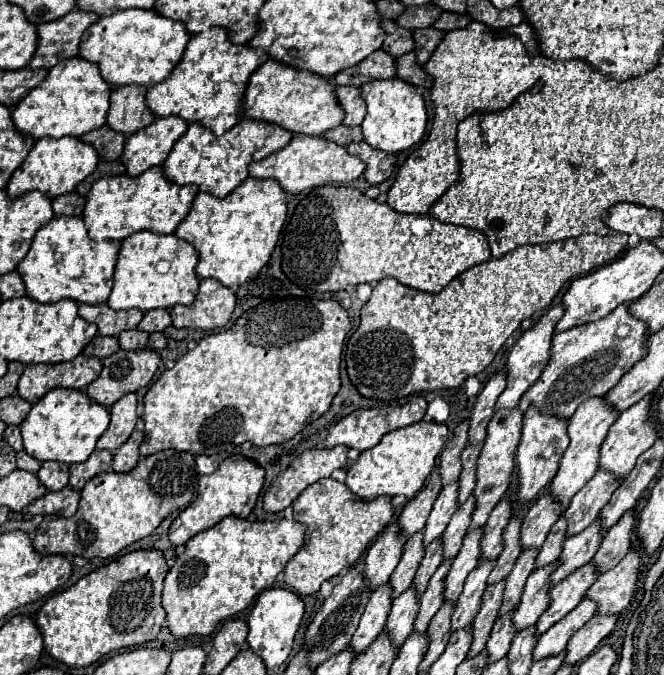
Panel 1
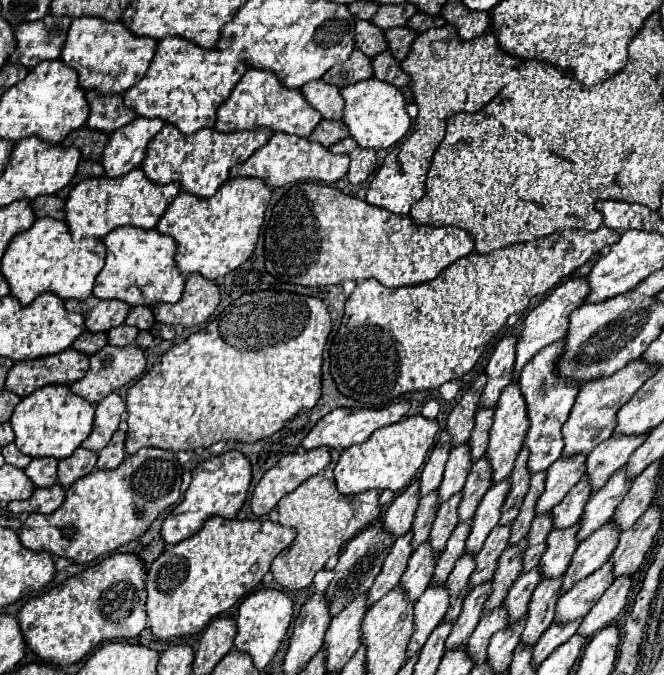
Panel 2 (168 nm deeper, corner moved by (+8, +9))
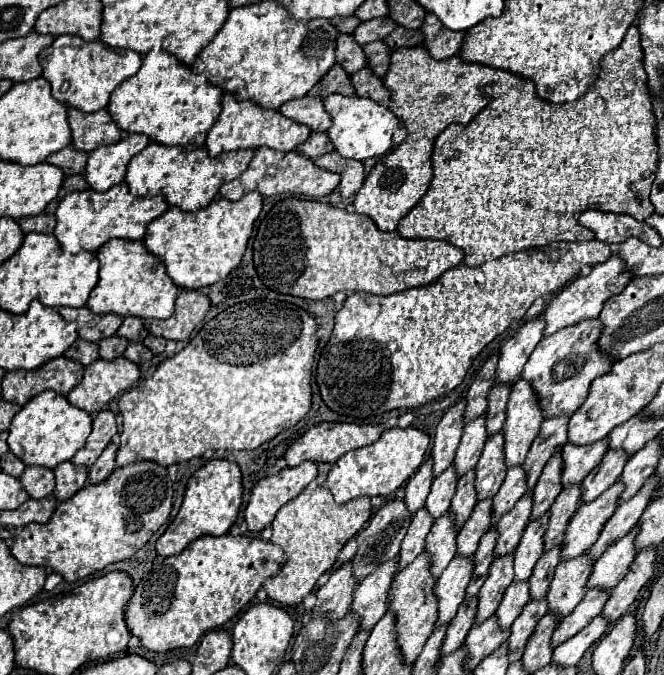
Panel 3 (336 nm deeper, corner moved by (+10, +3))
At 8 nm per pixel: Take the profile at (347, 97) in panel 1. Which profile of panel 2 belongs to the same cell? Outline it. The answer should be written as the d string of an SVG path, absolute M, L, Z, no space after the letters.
M313 80L311 84L305 84L301 88L305 100L321 112L323 118L327 120L341 120L343 116L343 98L339 96L339 88L323 82L323 80Z

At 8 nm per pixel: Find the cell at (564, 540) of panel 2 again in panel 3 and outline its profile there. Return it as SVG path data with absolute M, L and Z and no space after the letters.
M621 480L609 486L609 490L605 490L605 494L601 494L593 502L581 504L581 508L569 522L561 558L577 558L585 550L589 550L589 546L593 546L605 522L613 516L617 508L617 498L621 498Z

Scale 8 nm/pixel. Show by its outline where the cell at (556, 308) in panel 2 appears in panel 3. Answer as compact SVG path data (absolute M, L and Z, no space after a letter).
M613 254L607 262L603 264L595 264L591 268L591 274L585 276L585 278L577 278L573 280L569 286L565 286L547 306L547 310L543 312L543 320L545 320L545 336L565 328L565 326L573 326L577 324L579 320L585 320L585 318L597 318L603 310L603 304L611 298L611 296L617 296L621 294L621 290L625 290L625 286L631 282L633 274L625 268L623 260Z

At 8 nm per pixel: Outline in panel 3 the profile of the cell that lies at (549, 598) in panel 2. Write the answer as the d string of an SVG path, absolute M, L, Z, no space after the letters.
M589 552L573 560L561 560L547 594L549 610L555 610L559 618L567 616L583 600L587 592L585 580L589 580L591 570L593 562L589 562Z

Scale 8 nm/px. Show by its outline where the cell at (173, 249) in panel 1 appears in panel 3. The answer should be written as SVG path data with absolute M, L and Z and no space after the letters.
M109 240L99 252L99 282L93 288L87 308L93 314L117 314L137 316L137 318L169 318L175 310L175 298L179 294L177 286L173 286L171 278L165 274L163 264L159 264L153 254L149 254L143 242L129 240Z

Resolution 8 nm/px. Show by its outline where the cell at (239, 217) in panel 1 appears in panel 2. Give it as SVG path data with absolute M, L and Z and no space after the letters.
M229 178L215 196L199 198L181 192L167 208L157 230L175 238L177 242L177 268L183 276L199 272L207 280L217 280L231 270L239 268L255 250L265 210L271 200L271 188L259 178Z

